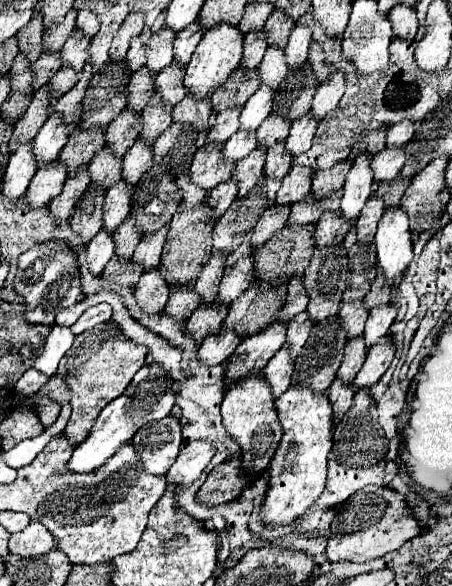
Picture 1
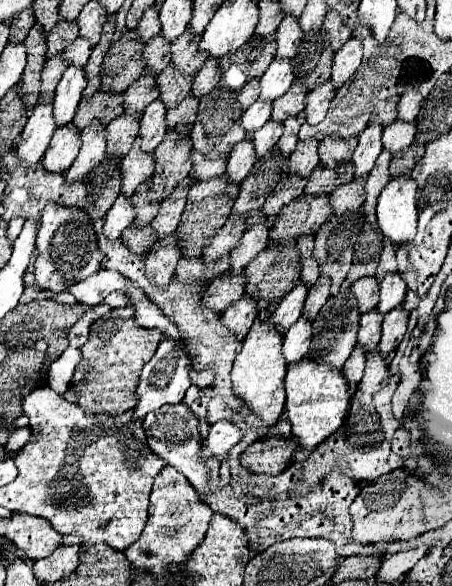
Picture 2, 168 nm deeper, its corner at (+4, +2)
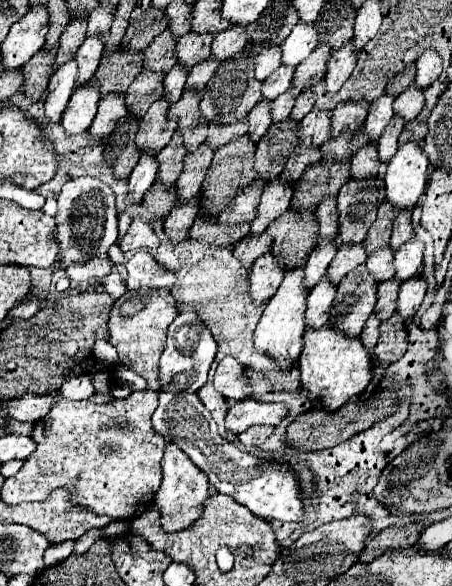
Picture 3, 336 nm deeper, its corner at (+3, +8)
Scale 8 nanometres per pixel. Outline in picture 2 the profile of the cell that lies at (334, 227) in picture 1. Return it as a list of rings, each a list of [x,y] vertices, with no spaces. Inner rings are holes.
[[[351,181],[349,185],[343,185],[335,189],[329,195],[329,203],[333,207],[333,215],[341,217],[345,211],[359,211],[359,207],[365,201],[365,181]]]

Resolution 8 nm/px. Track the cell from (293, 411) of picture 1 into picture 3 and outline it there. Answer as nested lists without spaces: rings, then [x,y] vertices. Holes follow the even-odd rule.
[[[328,323],[320,329],[306,329],[304,333],[304,349],[300,353],[300,373],[302,387],[306,393],[328,393],[322,399],[322,407],[328,411],[336,411],[348,399],[358,397],[374,377],[374,359],[372,353],[364,349],[360,337],[348,337],[334,325]]]

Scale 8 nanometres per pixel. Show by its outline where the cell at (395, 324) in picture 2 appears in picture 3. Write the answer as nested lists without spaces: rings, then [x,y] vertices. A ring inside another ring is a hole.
[[[414,275],[412,279],[406,279],[400,287],[400,297],[398,297],[398,313],[404,319],[410,319],[418,307],[422,305],[422,299],[426,295],[426,279],[422,275]]]

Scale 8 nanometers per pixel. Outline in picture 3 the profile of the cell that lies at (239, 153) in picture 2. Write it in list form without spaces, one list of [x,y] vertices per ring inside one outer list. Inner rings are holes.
[[[262,99],[256,103],[256,107],[250,111],[250,127],[248,133],[254,135],[254,143],[260,141],[260,137],[268,131],[272,123],[272,115],[270,115],[270,101]]]

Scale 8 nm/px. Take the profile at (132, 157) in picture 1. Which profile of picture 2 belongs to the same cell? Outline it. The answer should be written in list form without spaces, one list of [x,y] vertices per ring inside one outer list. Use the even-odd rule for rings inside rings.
[[[157,99],[157,101],[153,101],[147,109],[145,109],[145,113],[143,113],[143,117],[141,117],[141,127],[139,127],[139,139],[141,139],[141,149],[145,151],[145,153],[153,153],[157,147],[159,147],[159,143],[163,141],[163,137],[165,137],[165,105]]]

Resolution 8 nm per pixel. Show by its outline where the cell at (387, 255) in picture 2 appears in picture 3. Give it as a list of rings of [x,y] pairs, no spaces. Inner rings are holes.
[[[400,211],[396,221],[394,221],[394,229],[392,229],[392,239],[390,245],[392,249],[398,249],[402,243],[406,243],[406,239],[412,237],[412,211]]]

